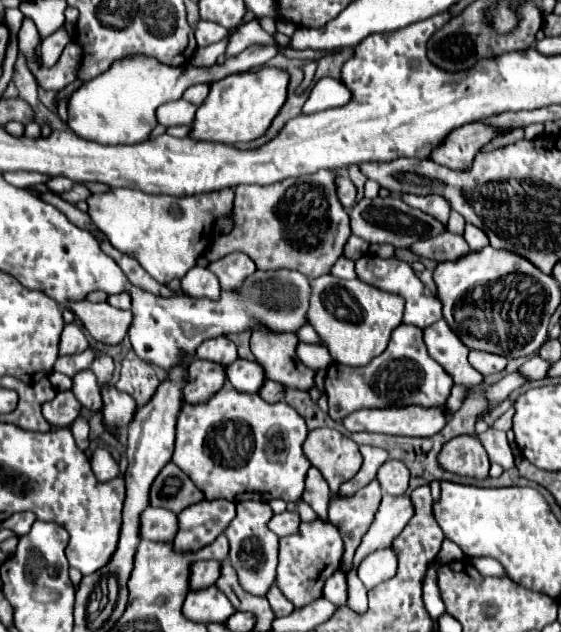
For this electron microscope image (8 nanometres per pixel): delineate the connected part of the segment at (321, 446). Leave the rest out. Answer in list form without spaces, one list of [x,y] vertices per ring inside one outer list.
[[[314,429],[304,443],[308,461],[324,475],[330,485],[330,495],[336,495],[340,485],[354,477],[362,465],[358,445],[336,429]]]

